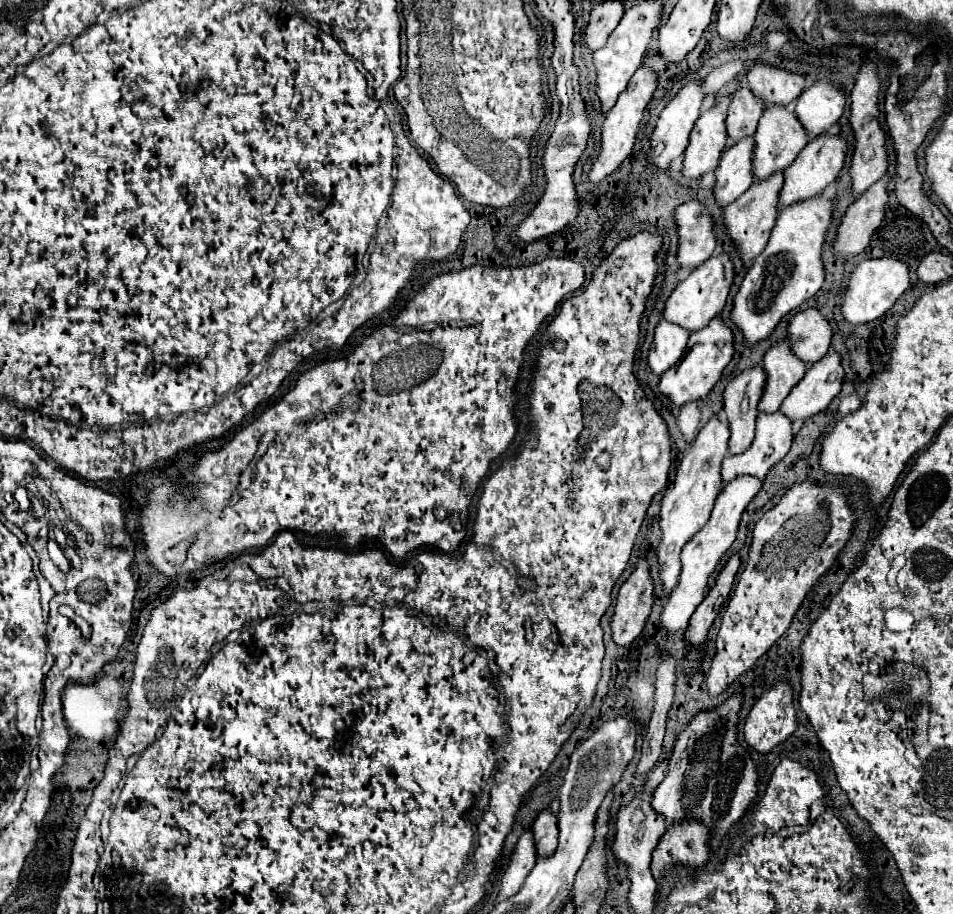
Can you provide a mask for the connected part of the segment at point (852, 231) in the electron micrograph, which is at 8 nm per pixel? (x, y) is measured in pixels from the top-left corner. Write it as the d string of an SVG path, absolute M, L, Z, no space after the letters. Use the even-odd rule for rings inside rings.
M885 173L881 181L871 185L845 213L841 227L837 231L835 253L839 257L849 257L865 251L871 235L881 227L889 203L887 185L891 175Z

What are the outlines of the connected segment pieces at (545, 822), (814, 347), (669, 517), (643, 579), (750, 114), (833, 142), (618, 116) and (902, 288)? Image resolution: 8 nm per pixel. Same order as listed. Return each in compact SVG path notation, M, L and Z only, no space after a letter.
M543 809L533 821L537 855L551 855L557 849L557 817L551 809Z
M805 309L799 311L787 329L787 337L793 341L793 351L811 365L813 361L819 361L833 339L833 329L825 315L819 309Z
M711 417L707 425L697 433L695 441L683 455L675 481L665 491L665 497L661 501L661 545L657 549L659 565L661 565L661 579L667 591L671 591L681 573L681 561L679 553L681 547L707 523L713 503L721 489L721 461L727 453L727 441L729 441L729 425L721 417Z
M641 549L635 571L619 589L615 615L611 621L613 641L617 645L629 645L631 641L635 641L651 615L655 595L653 595L653 579L649 573L649 563L645 555L647 549Z
M743 85L733 93L731 105L729 105L729 117L727 117L727 133L733 141L739 141L747 135L753 135L757 129L757 121L761 119L761 113L765 107L757 97L753 97L753 91L749 85Z
M825 133L825 137L813 137L805 149L801 149L801 153L797 155L797 161L793 161L793 165L789 165L789 169L785 169L785 185L781 189L781 199L779 205L787 207L791 203L815 197L817 193L821 193L829 183L833 183L839 175L839 171L845 165L845 157L847 157L847 149L849 143L841 133Z
M641 65L633 73L633 77L629 79L627 89L619 95L617 103L613 105L613 109L605 117L603 135L601 135L601 153L589 171L591 183L597 185L603 177L607 177L611 171L615 171L621 165L621 161L631 153L635 139L637 139L637 133L639 133L639 123L643 119L643 111L645 111L647 103L651 101L655 89L657 89L657 73L653 73L653 69L649 69L647 65Z
M893 257L861 261L853 269L847 293L843 297L843 305L841 305L843 317L855 325L869 323L881 315L885 315L909 287L911 287L911 273L909 273L909 265L905 261L899 261Z

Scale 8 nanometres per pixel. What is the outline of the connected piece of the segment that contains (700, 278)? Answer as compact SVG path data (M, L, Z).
M729 253L713 255L709 261L701 263L685 281L681 281L675 287L675 291L671 293L671 297L665 303L663 317L671 323L677 323L677 325L685 327L687 331L703 329L725 307L725 299L729 295L733 277L735 277L735 267L733 267L731 255Z

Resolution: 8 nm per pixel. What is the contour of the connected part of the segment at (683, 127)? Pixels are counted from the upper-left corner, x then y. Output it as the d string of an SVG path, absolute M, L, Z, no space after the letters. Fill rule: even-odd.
M697 79L697 81L689 81L667 105L665 109L661 111L661 117L657 121L657 127L653 131L653 137L651 137L651 151L649 151L649 161L655 163L655 167L659 169L667 169L669 163L679 157L683 151L685 151L685 145L689 143L689 133L699 117L699 109L701 109L701 103L703 103L703 79Z

